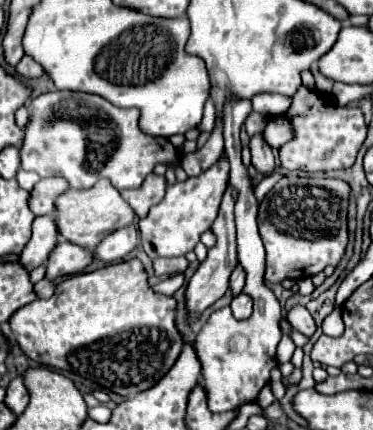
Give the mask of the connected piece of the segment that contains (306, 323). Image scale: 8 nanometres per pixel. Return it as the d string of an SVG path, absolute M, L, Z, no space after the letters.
M296 305L294 309L290 309L288 311L288 321L292 323L292 327L296 329L296 331L300 331L300 333L304 333L306 337L312 337L314 335L314 331L316 331L316 325L314 325L314 319L312 319L312 315L308 313L308 309L306 307L302 307L302 305Z

